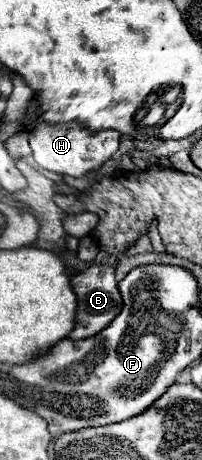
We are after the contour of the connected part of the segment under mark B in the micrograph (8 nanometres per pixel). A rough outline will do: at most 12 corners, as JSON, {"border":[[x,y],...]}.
{"border":[[92,264],[72,278],[72,340],[102,332],[124,300],[116,268]]}

